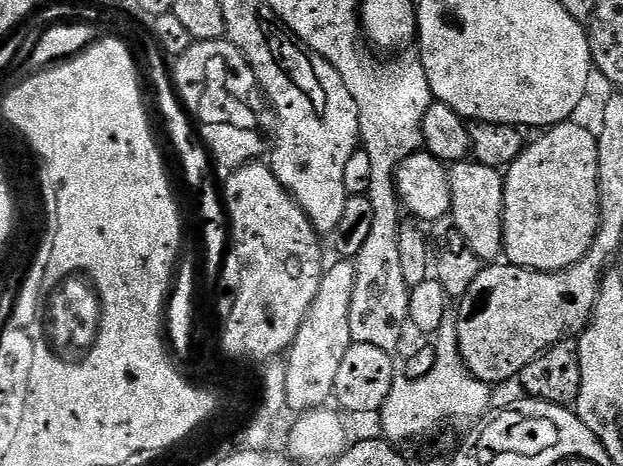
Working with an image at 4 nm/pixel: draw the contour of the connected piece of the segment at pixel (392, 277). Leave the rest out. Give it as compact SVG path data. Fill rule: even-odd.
M376 227L364 243L364 251L353 262L354 290L352 311L348 315L350 340L353 344L368 343L368 347L380 347L387 351L402 341L410 320L410 291L400 267L399 230Z

